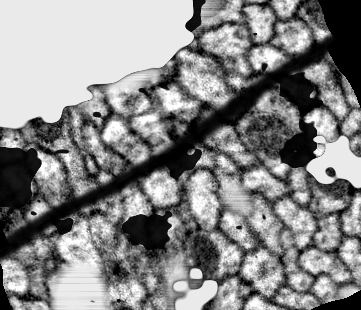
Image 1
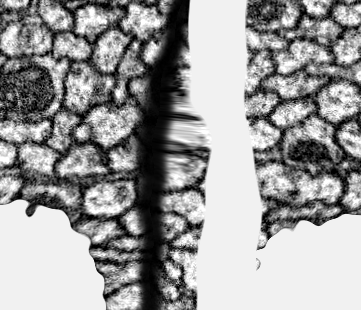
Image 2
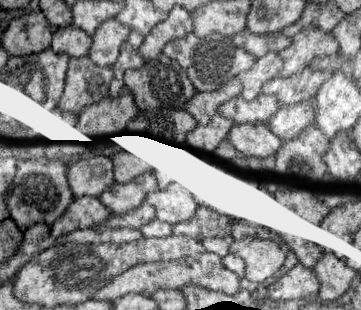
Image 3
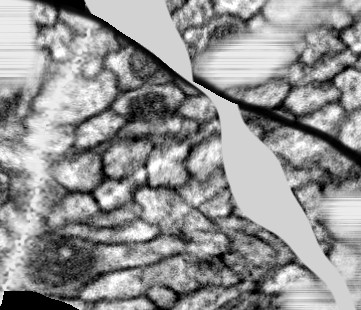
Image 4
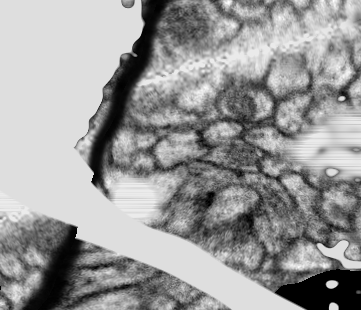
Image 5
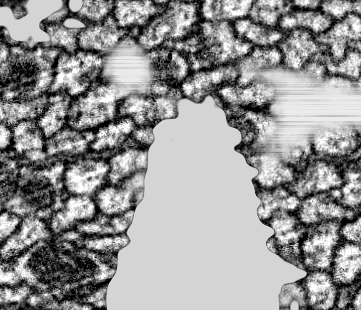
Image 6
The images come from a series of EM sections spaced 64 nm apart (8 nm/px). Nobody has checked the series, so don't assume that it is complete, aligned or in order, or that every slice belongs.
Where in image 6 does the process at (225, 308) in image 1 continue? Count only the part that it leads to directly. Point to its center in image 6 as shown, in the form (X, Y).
(333, 137)

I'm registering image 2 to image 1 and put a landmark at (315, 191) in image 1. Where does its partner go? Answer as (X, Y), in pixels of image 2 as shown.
(273, 30)

